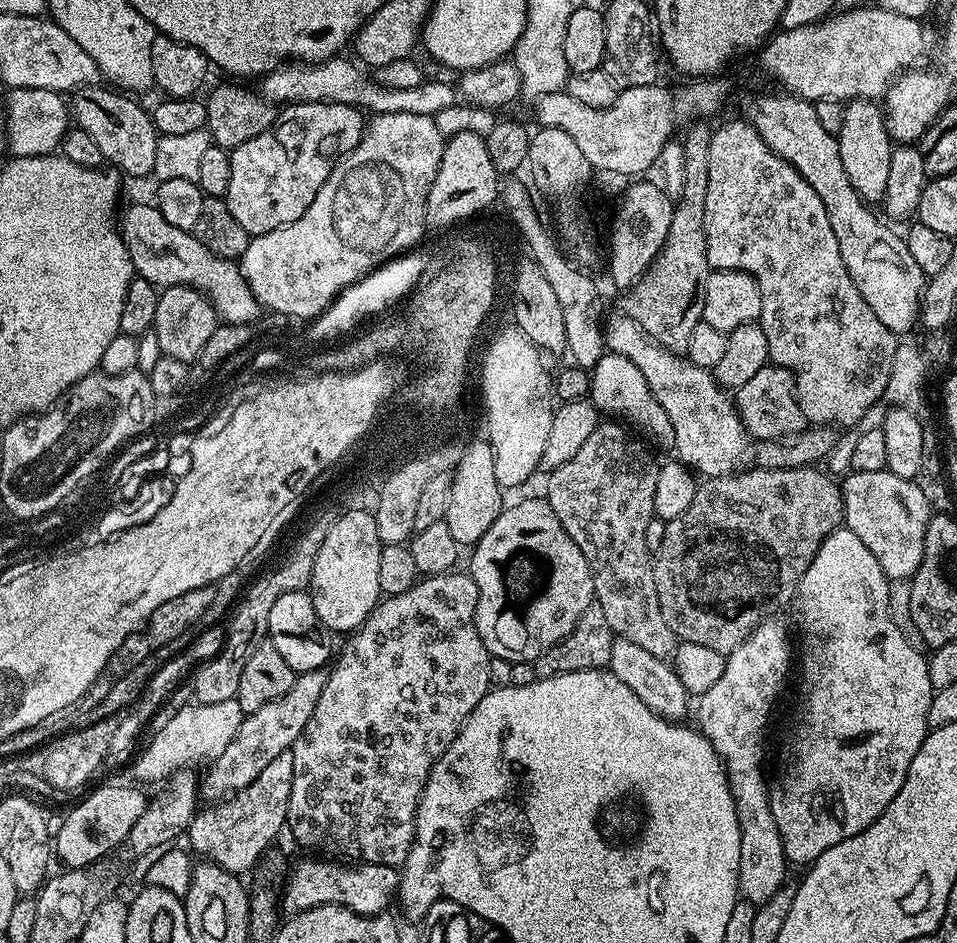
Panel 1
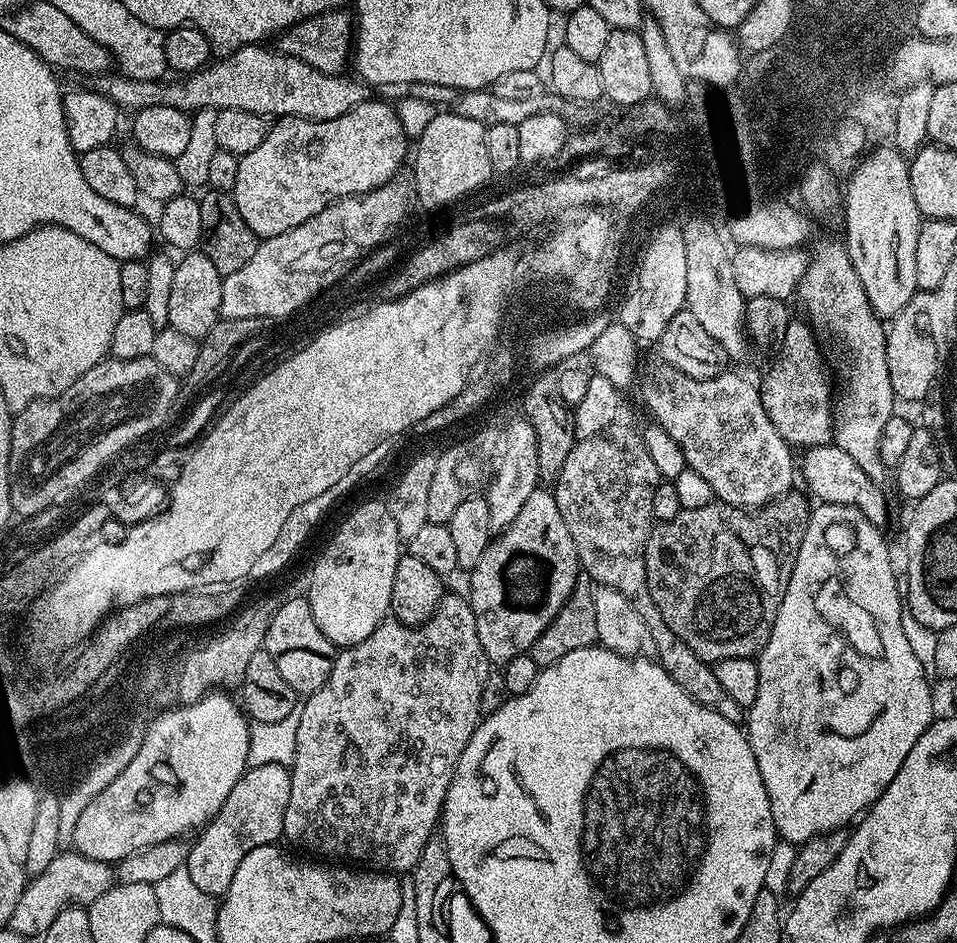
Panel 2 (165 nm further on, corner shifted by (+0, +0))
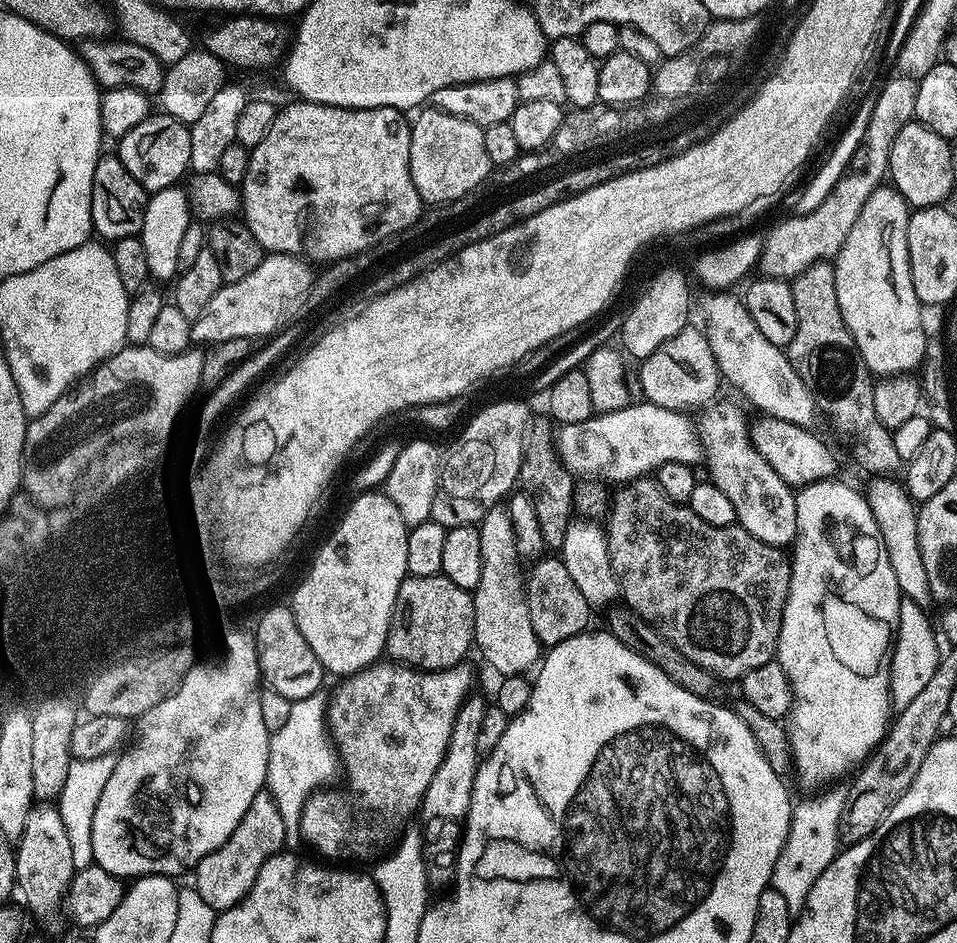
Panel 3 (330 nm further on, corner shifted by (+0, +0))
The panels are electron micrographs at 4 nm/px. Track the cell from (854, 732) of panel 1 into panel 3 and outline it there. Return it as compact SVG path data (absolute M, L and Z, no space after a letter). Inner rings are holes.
M833 478L819 480L817 484L808 484L805 488L799 489L795 495L797 502L797 534L794 547L790 552L792 577L790 578L790 590L786 598L786 606L782 614L782 626L780 627L780 637L776 643L775 659L782 666L782 670L788 679L788 686L792 690L793 701L786 717L786 729L788 742L792 747L794 776L796 772L797 778L806 787L820 790L833 782L839 781L836 780L839 776L846 775L845 777L847 777L853 769L863 764L880 747L881 740L889 730L890 721L894 716L891 651L894 647L896 629L900 626L902 593L898 586L898 581L894 578L894 570L890 566L890 558L886 558L886 546L882 542L882 534L878 530L878 522L874 522L874 514L870 514L867 495L861 489L859 492L858 489L851 488L848 484L843 484L840 478Z

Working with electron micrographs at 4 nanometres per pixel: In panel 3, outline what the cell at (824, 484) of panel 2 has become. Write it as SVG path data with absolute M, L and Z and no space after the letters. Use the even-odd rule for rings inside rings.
M764 416L757 424L751 425L753 446L793 490L817 484L819 480L833 479L837 475L835 454L814 433L812 428L794 426L794 422L782 422L782 418L773 416Z

